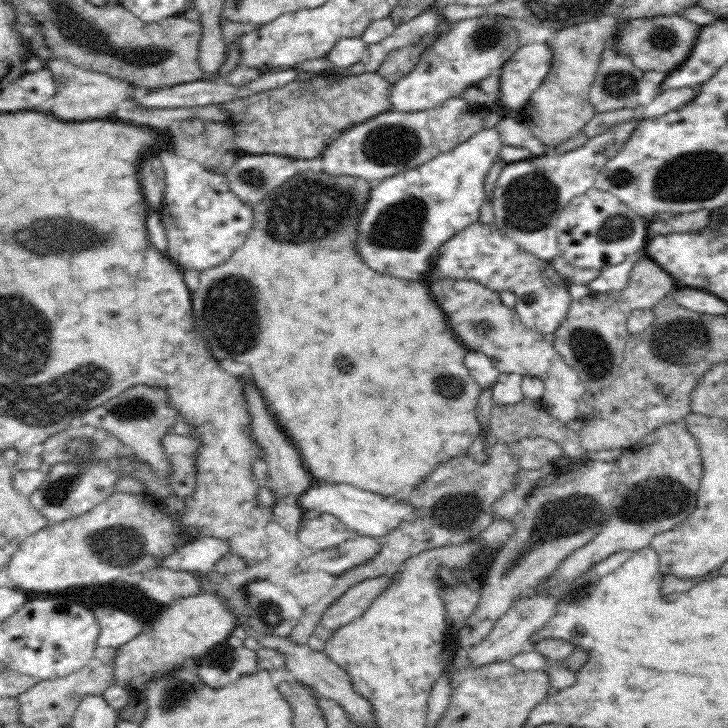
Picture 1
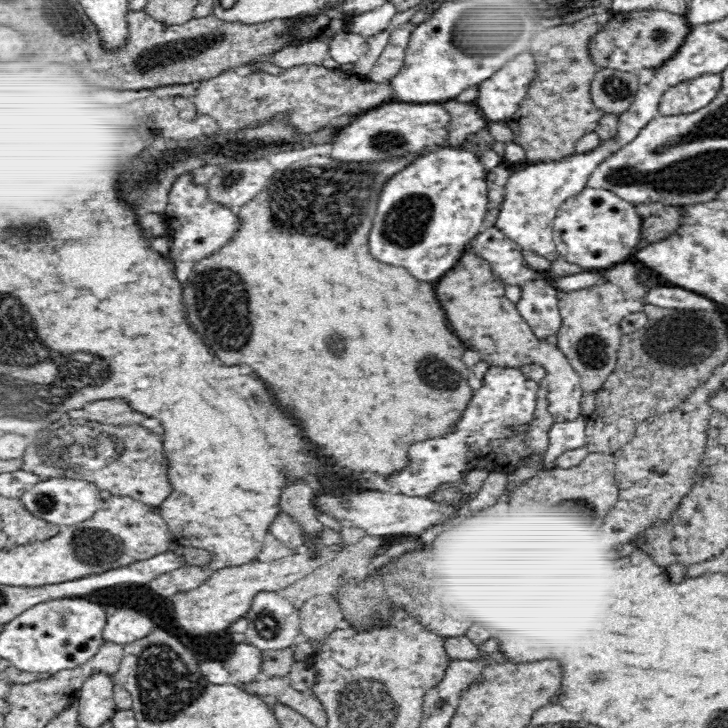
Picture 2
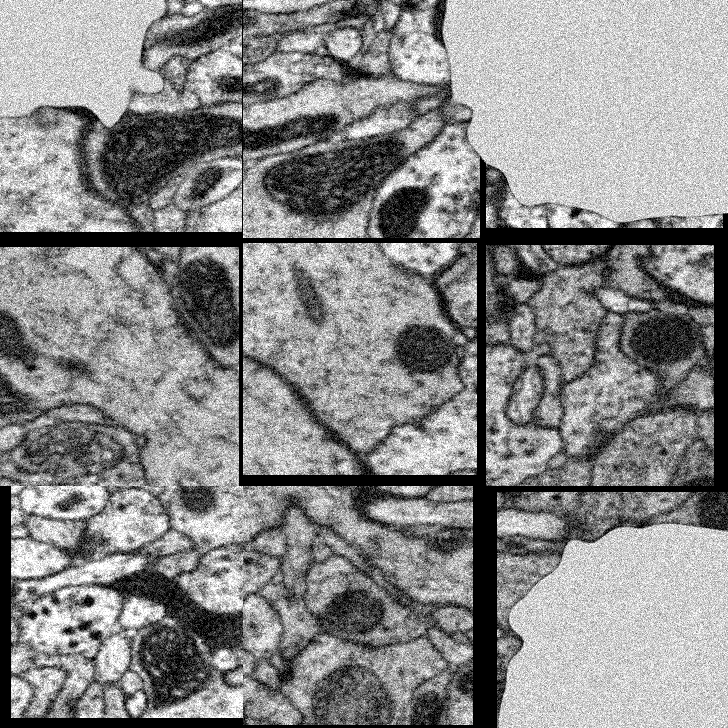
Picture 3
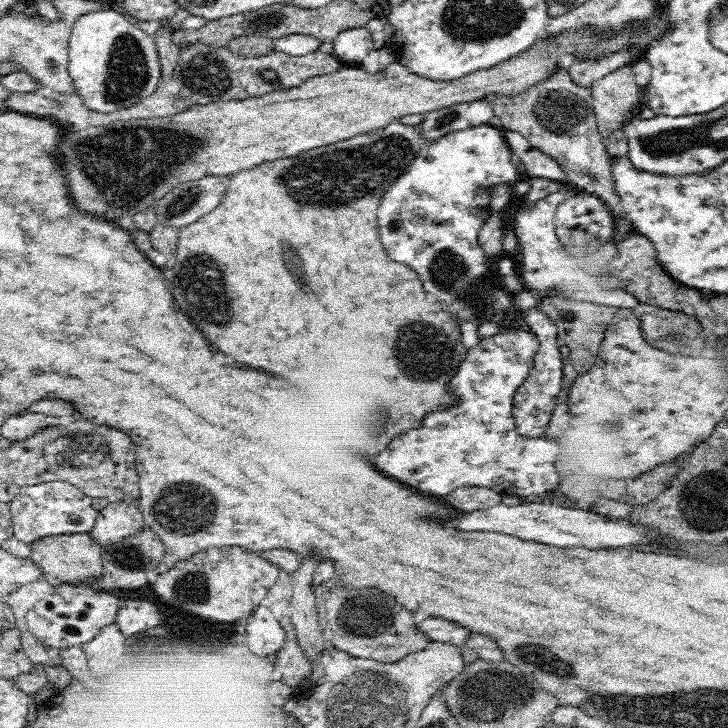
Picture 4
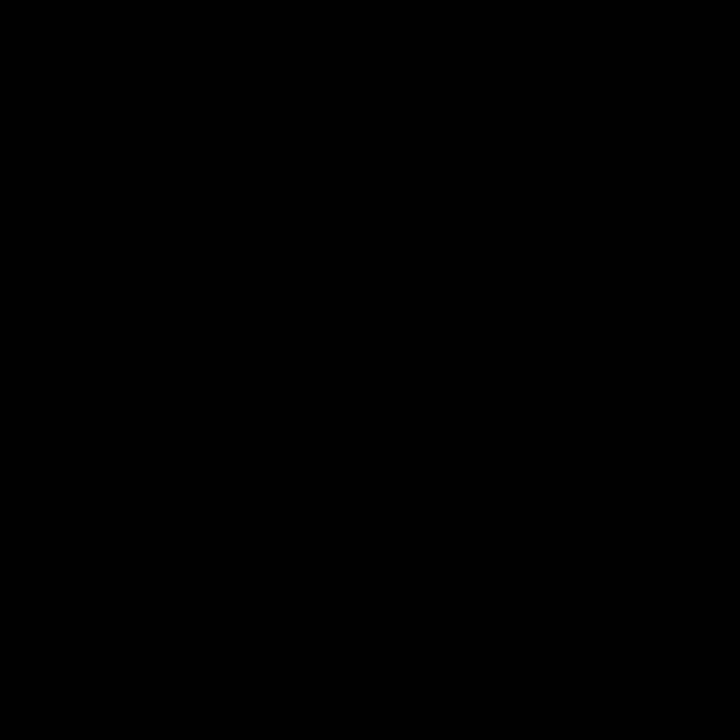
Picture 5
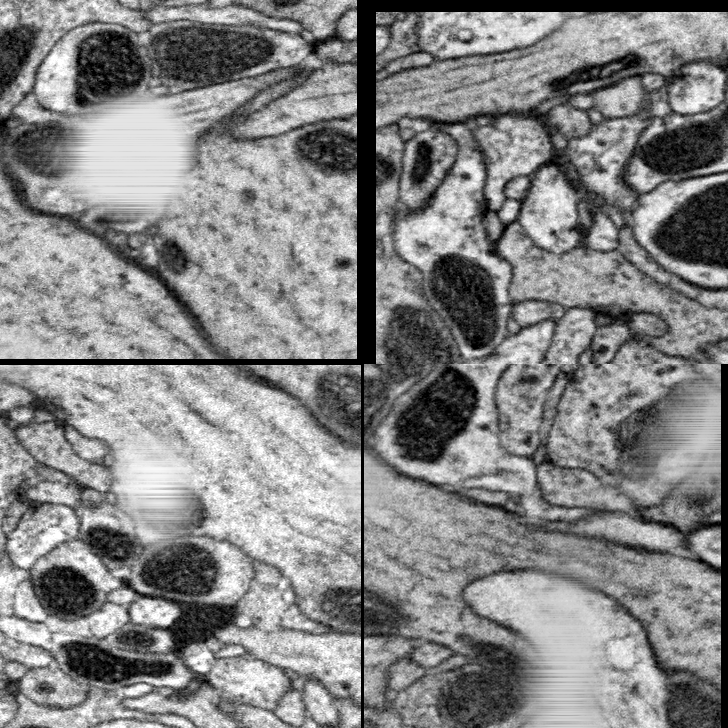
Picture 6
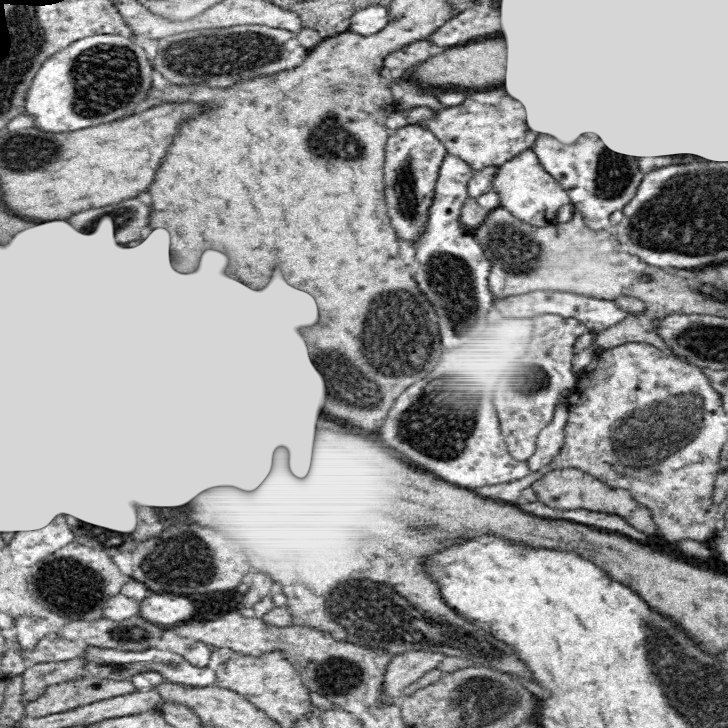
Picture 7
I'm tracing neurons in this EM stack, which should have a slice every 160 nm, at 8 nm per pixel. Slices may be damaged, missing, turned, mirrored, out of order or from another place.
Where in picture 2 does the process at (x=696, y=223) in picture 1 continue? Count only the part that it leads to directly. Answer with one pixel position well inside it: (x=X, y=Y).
(x=665, y=221)

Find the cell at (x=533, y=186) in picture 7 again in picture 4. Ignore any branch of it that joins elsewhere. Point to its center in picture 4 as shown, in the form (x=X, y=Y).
(x=547, y=266)

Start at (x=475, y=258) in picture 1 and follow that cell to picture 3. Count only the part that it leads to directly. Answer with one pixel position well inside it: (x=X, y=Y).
(x=523, y=324)

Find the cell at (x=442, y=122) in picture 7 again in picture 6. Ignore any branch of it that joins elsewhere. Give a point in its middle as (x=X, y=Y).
(x=516, y=145)

